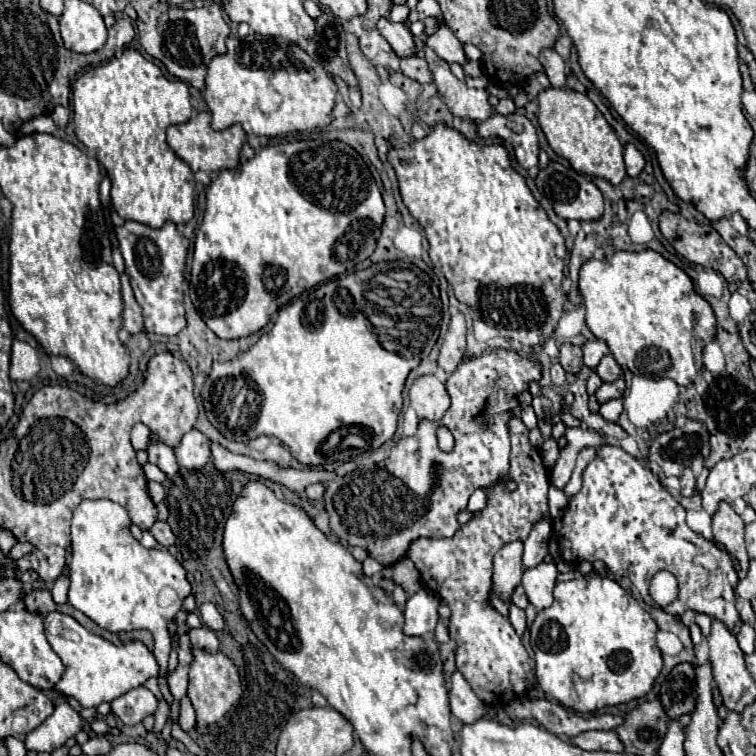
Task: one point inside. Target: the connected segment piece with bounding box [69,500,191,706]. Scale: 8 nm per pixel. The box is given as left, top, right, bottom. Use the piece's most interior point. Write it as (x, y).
(121, 586)

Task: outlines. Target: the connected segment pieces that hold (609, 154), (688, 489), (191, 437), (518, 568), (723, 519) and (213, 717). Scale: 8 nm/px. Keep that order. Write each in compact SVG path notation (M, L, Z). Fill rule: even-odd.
M547 88L539 92L537 102L539 126L543 128L547 142L555 150L555 154L569 160L577 172L605 178L611 184L619 184L627 176L623 164L623 144L619 142L615 130L607 124L603 114L597 110L597 106L585 94L563 88Z
M687 468L681 476L681 494L683 496L691 496L695 492L695 476L691 472L691 468Z
M191 430L183 436L181 444L175 448L175 456L179 466L189 468L189 470L199 470L201 466L205 466L211 458L211 450L209 450L209 438L203 436L199 430Z
M511 542L505 544L493 558L493 592L505 602L511 602L511 594L523 576L521 552L523 544Z
M721 502L717 512L713 514L713 540L721 548L725 548L741 566L741 570L749 568L749 556L743 544L743 520L741 516L731 508L731 504Z
M191 646L191 654L193 654L193 662L189 666L187 696L191 698L191 702L195 706L195 712L197 712L195 730L197 730L199 736L203 736L211 724L219 722L241 700L241 678L237 674L237 666L233 666L233 660L227 658L221 652L211 654L207 650Z

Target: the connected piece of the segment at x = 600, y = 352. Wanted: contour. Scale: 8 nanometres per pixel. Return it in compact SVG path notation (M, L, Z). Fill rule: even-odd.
M593 340L593 342L587 342L587 344L583 346L585 366L591 368L591 370L595 370L595 368L599 366L599 362L601 362L601 358L603 358L605 354L607 354L607 346L605 346L605 342L601 342L601 340Z

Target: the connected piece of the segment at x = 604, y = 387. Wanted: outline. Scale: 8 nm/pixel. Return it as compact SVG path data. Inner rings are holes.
M619 378L611 384L601 384L601 388L595 392L599 404L605 404L605 402L615 400L615 398L623 398L623 394L625 394L625 380L623 378Z

